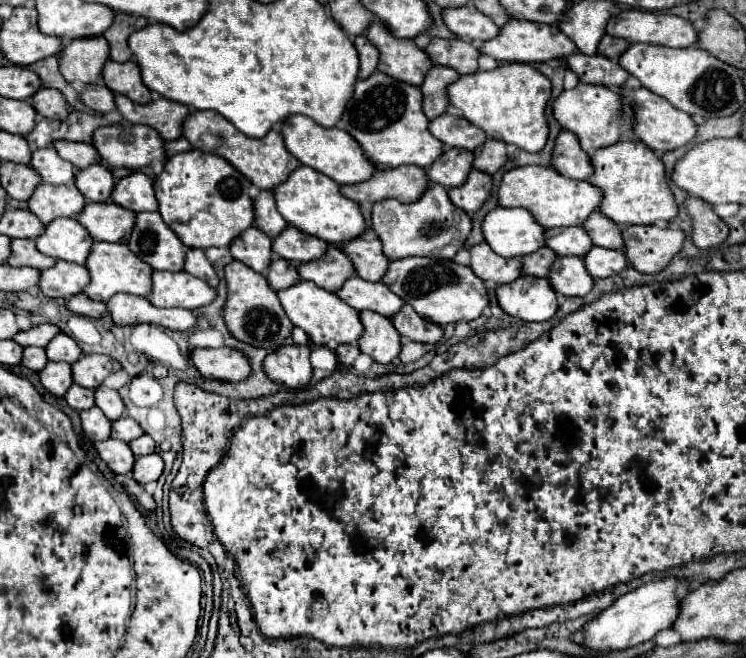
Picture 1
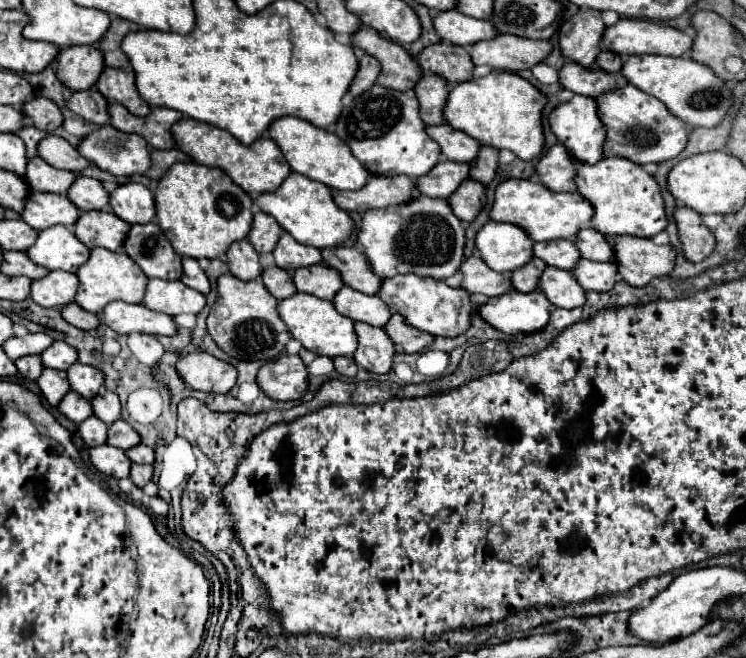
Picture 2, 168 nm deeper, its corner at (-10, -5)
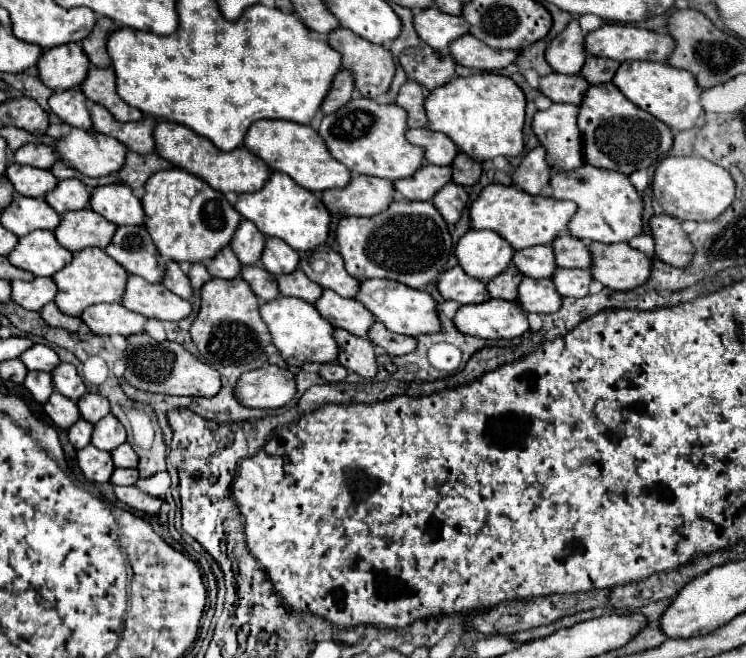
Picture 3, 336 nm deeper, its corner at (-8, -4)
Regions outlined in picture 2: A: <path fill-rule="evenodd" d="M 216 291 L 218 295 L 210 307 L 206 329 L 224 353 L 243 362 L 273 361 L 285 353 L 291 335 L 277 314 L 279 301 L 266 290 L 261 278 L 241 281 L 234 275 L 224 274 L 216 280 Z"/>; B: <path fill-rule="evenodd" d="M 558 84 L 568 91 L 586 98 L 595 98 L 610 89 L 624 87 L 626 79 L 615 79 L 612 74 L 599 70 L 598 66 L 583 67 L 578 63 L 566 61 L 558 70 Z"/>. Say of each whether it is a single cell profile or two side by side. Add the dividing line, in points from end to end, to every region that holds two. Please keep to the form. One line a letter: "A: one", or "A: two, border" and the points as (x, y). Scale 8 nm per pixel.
A: one
B: one

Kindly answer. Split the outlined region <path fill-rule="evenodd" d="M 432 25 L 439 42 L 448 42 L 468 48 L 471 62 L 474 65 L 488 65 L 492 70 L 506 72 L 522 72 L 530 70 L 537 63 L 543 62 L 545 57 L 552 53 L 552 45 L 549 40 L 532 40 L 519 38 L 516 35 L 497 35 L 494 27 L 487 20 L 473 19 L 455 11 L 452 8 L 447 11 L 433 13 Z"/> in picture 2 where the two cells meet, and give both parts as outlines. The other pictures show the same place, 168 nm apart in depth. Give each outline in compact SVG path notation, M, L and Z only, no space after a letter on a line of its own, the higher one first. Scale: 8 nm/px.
M455 8L433 13L432 25L439 42L448 42L465 48L497 36L490 22L467 17L455 11Z
M497 35L468 47L474 65L488 65L492 70L522 72L543 62L552 53L549 40L532 40L516 35Z

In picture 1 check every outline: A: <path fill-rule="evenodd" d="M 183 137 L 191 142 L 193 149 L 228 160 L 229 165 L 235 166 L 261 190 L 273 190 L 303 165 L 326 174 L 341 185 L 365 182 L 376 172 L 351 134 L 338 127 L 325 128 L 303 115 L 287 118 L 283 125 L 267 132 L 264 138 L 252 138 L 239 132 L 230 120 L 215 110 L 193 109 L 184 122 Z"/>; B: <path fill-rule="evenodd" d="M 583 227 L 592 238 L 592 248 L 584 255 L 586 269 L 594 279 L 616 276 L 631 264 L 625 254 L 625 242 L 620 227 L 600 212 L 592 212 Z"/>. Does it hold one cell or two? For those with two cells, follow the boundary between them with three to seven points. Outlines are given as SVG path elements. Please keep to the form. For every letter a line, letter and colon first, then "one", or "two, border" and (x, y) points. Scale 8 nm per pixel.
A: two, border (278, 128), (283, 138), (284, 146), (303, 164)
B: two, border (593, 245), (609, 247), (624, 251)

